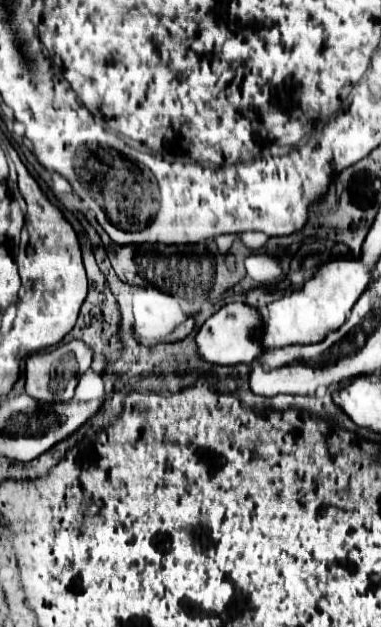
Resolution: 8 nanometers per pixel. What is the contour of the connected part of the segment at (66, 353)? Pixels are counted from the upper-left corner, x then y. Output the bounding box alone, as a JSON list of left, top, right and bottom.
[24,342,92,402]

